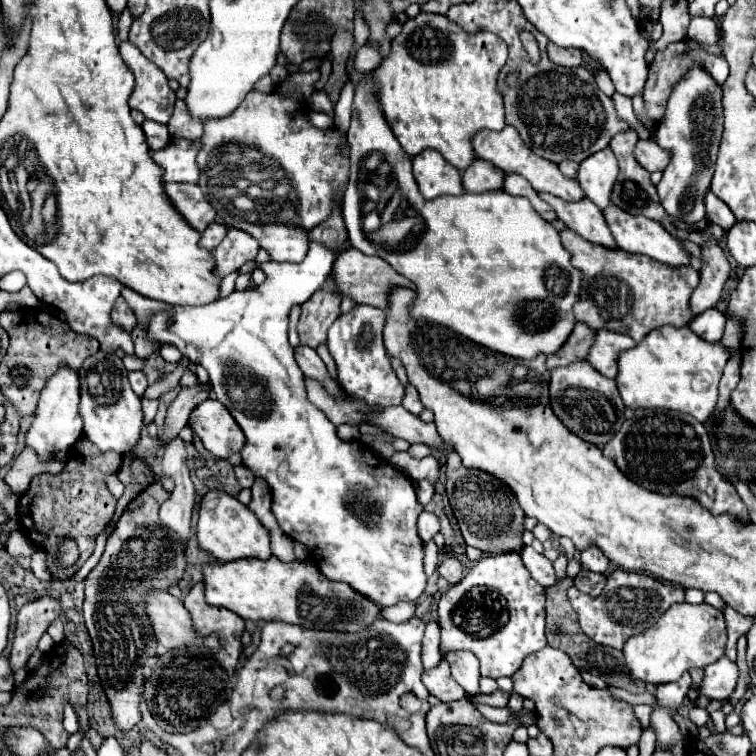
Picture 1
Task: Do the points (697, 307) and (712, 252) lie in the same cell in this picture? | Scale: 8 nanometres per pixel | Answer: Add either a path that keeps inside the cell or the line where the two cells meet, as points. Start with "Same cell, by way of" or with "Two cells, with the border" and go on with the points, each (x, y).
Same cell, by way of (724, 273)

